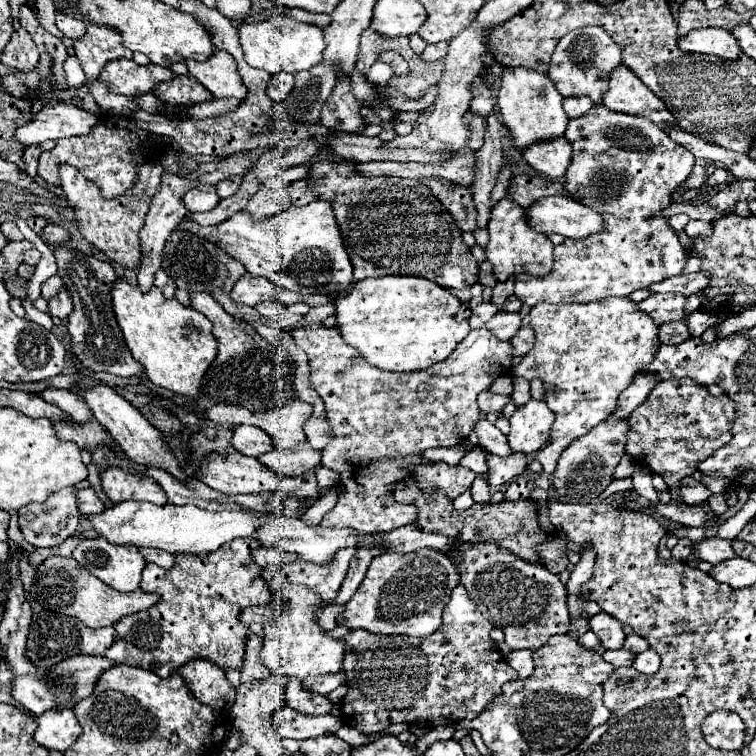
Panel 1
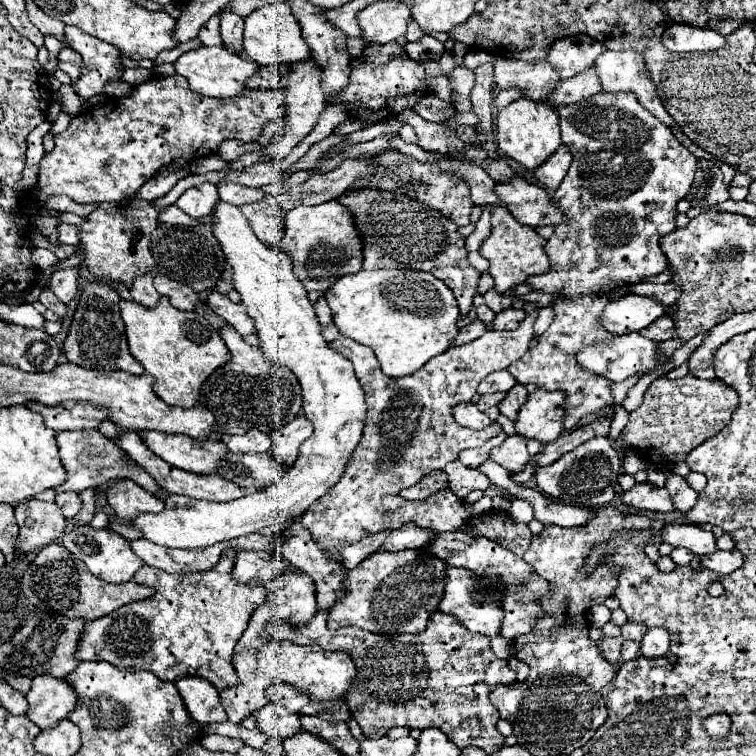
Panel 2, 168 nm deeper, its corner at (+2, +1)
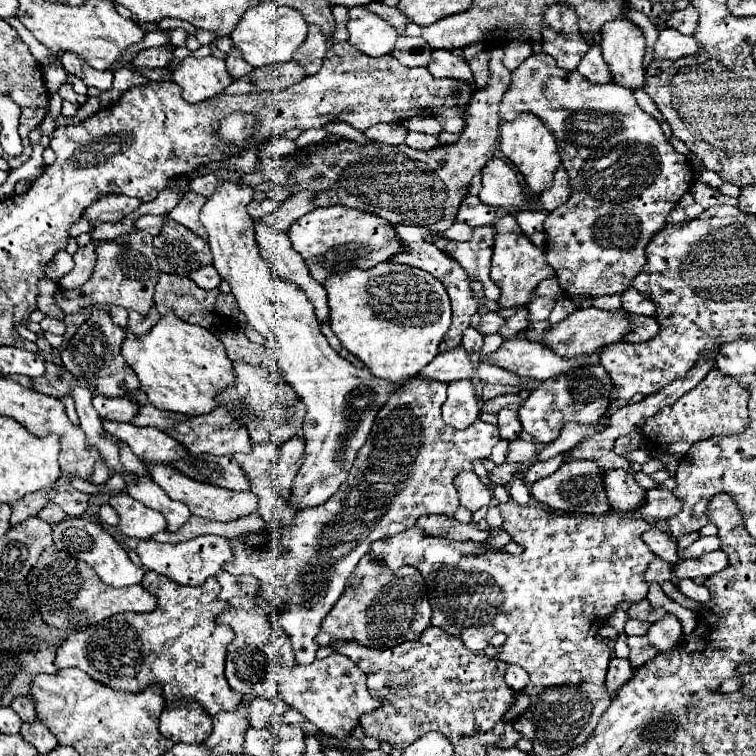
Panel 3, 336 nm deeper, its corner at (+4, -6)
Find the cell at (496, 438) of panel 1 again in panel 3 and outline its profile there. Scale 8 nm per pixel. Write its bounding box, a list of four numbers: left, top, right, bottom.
[442,381,480,429]

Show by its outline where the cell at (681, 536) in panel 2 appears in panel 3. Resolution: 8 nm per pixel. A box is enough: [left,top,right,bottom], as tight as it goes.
[642,527,682,563]

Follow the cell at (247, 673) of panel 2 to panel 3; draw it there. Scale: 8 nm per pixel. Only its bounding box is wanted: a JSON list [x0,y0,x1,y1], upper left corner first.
[206,695,250,755]

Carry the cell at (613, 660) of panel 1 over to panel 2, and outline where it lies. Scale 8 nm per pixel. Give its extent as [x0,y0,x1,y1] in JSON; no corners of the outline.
[622,640,640,662]

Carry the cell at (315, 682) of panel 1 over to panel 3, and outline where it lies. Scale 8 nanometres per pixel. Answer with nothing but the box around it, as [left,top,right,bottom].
[250,697,290,727]

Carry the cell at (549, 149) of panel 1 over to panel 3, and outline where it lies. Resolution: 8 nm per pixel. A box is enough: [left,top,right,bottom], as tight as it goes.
[540,165,570,211]

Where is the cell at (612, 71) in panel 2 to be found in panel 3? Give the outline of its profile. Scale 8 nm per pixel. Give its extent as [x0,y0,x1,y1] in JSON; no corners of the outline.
[602,19,646,91]

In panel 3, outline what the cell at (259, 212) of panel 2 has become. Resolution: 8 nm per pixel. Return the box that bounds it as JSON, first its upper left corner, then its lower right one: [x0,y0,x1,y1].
[254,219,328,323]

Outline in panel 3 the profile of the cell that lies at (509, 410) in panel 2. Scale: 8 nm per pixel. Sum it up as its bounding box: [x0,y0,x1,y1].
[498,407,522,441]

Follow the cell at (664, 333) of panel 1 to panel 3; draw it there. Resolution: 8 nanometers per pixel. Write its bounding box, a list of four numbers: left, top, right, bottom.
[626,315,658,343]

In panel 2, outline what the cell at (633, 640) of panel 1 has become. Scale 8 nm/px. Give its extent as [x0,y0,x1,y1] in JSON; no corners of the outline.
[622,622,648,640]

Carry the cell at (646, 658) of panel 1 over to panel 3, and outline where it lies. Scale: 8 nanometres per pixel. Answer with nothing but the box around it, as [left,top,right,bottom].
[646,615,682,651]

